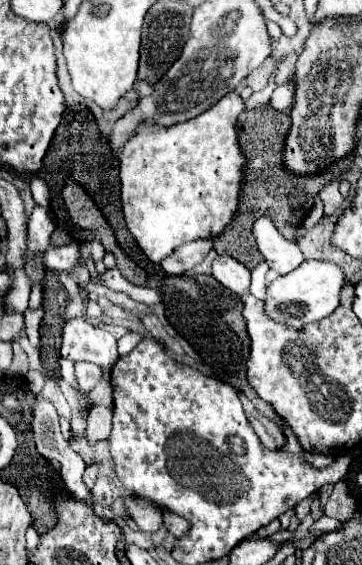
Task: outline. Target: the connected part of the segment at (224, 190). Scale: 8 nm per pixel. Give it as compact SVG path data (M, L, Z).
M231 91L203 115L197 115L187 123L179 123L177 127L139 127L137 135L125 145L119 157L121 207L129 233L153 263L161 263L183 243L219 237L233 221L247 167L247 159L239 147L237 135L237 119L243 111L245 101L237 91Z

